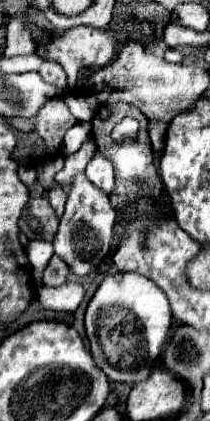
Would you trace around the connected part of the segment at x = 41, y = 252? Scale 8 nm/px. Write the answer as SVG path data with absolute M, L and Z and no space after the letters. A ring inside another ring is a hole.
M31 240L27 244L27 258L33 266L35 274L41 274L47 266L47 258L53 256L53 244L47 240Z

